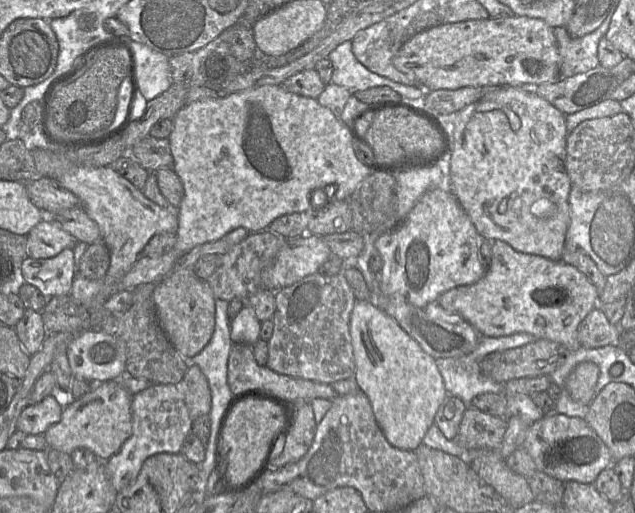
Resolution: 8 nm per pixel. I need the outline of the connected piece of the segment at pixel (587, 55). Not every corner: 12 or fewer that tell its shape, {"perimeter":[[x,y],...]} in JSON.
{"perimeter":[[606,16],[596,30],[572,38],[553,28],[561,58],[560,78],[599,65],[598,43],[607,32]]}

